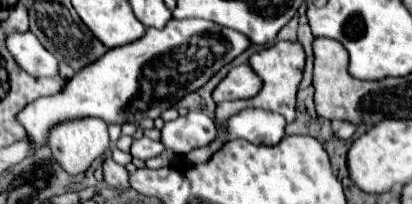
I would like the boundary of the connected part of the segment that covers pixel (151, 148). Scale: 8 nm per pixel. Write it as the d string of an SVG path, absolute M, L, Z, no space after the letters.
M146 136L132 142L132 156L134 156L134 158L140 158L140 160L154 158L154 156L158 156L162 150L164 150L164 144L162 144L162 142L154 142L154 140L146 138Z

